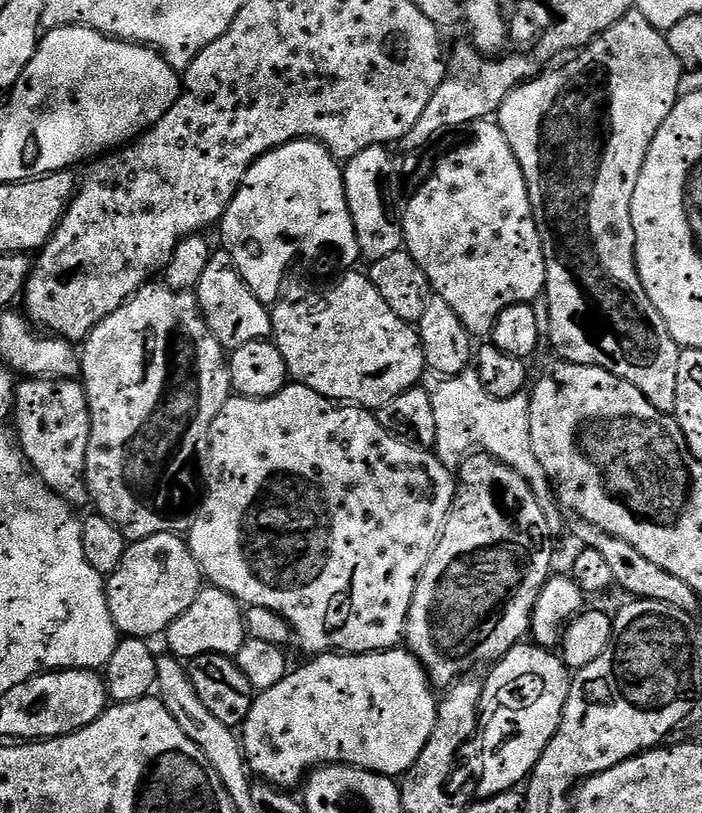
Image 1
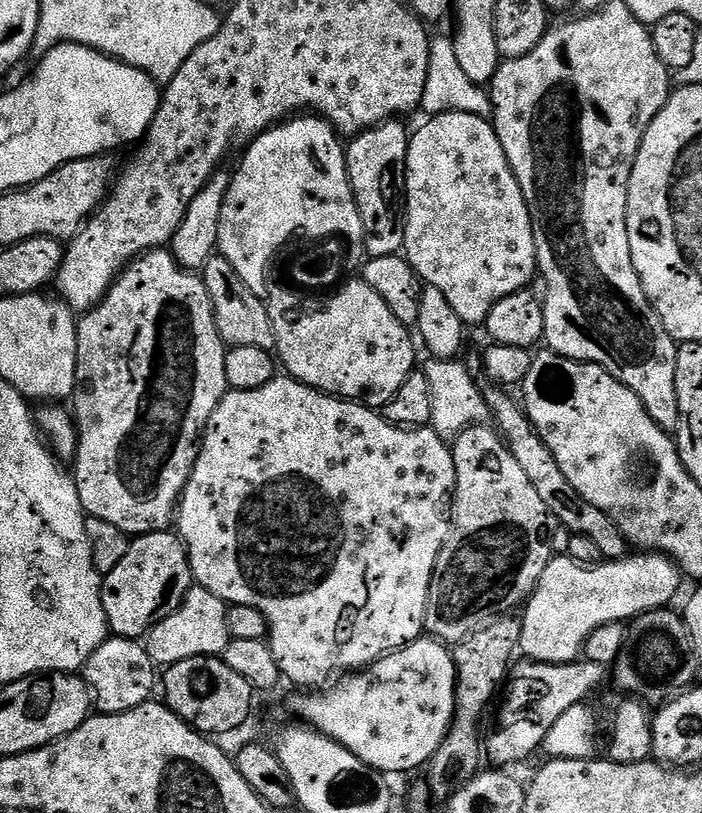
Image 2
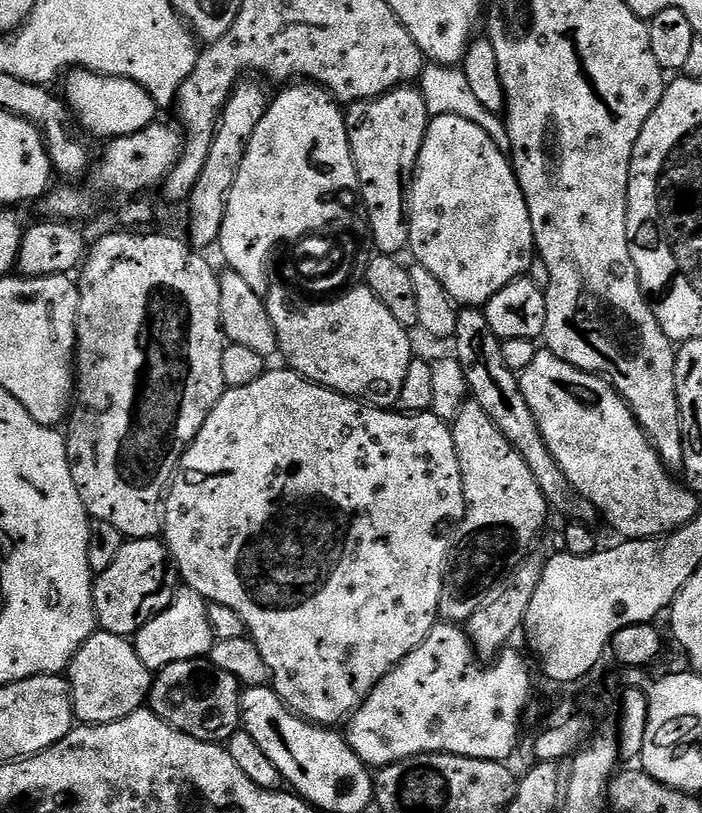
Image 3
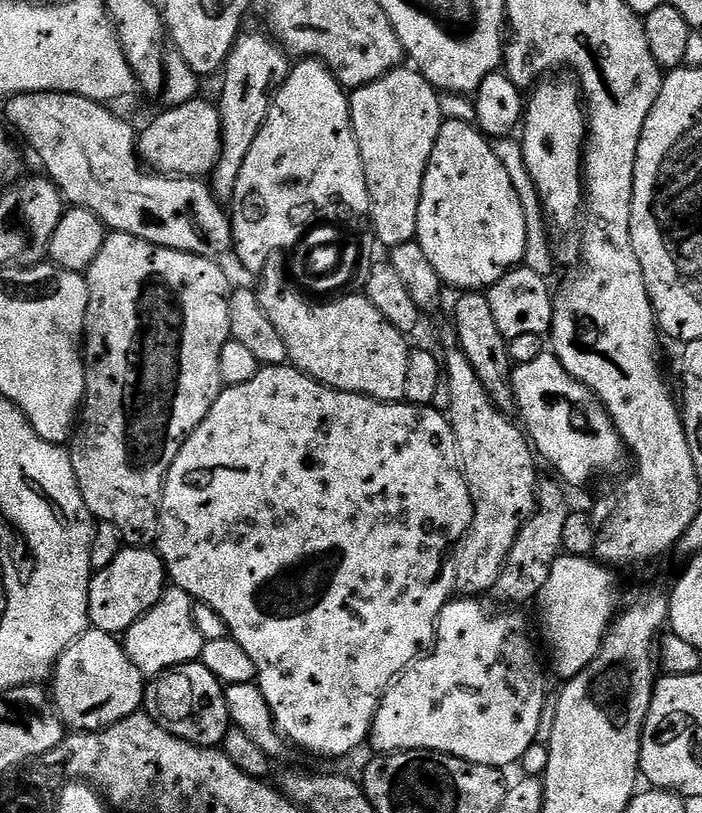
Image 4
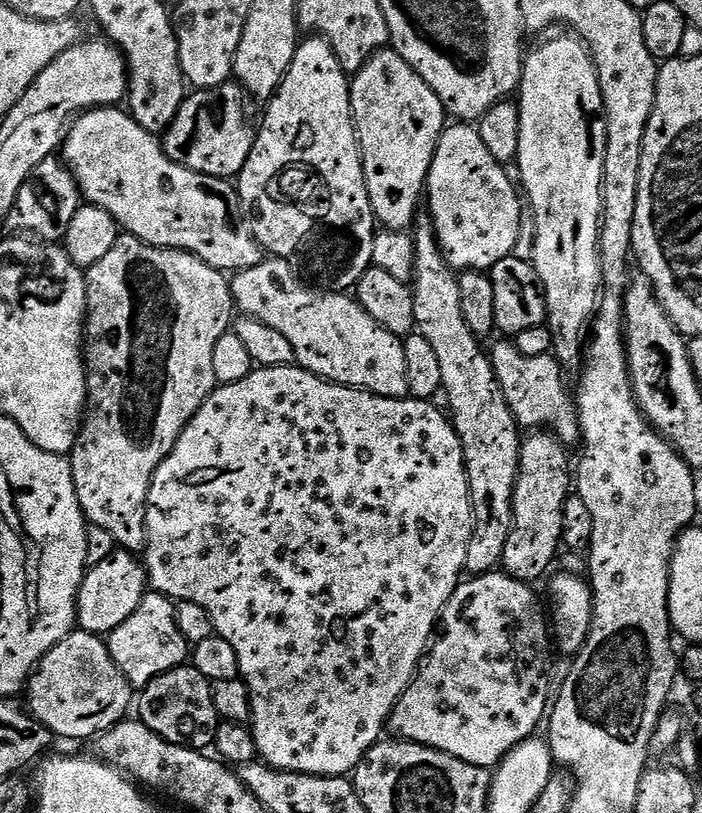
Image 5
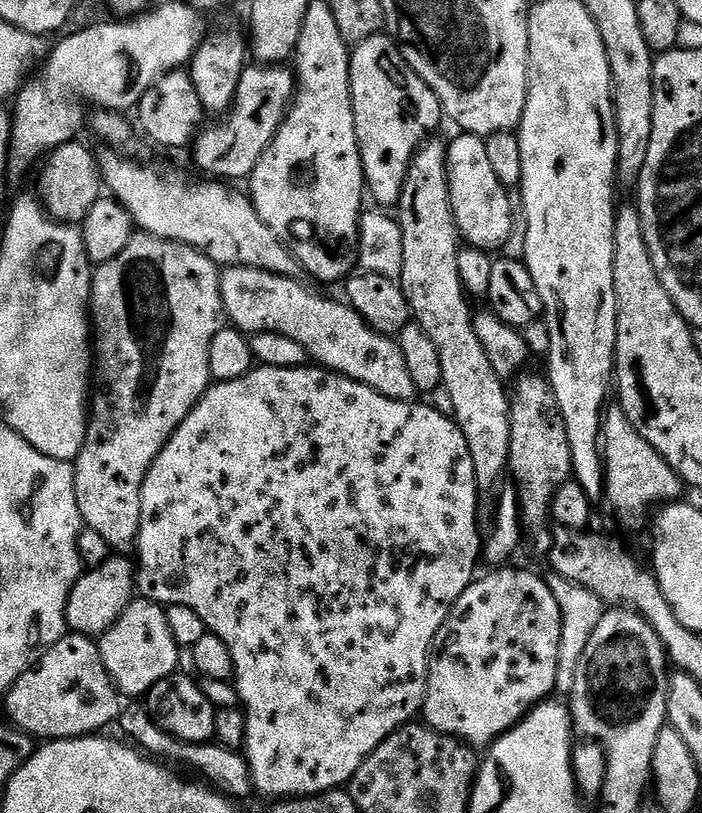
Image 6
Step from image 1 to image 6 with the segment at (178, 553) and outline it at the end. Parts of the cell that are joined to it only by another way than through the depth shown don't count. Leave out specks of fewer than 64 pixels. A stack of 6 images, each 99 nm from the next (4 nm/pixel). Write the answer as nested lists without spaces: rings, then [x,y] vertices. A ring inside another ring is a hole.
[[[112,554],[97,568],[87,569],[80,575],[66,606],[67,627],[73,633],[93,638],[103,636],[104,631],[114,626],[114,622],[123,614],[126,606],[132,603],[138,585],[133,561],[128,560],[131,559],[127,555]]]

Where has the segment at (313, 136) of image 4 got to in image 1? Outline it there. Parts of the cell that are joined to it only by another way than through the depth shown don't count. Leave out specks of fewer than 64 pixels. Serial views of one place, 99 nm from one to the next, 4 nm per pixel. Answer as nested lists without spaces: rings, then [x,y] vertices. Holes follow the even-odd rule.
[[[291,140],[289,144],[278,146],[255,160],[250,170],[246,170],[246,178],[242,178],[230,206],[224,211],[218,231],[224,243],[221,244],[223,251],[234,258],[234,266],[242,274],[246,286],[250,286],[254,298],[266,306],[275,304],[285,291],[284,275],[288,267],[291,264],[293,267],[300,253],[312,248],[312,244],[320,244],[320,240],[336,240],[336,244],[344,248],[344,260],[348,260],[352,269],[361,259],[344,189],[344,173],[327,146],[318,140]]]

